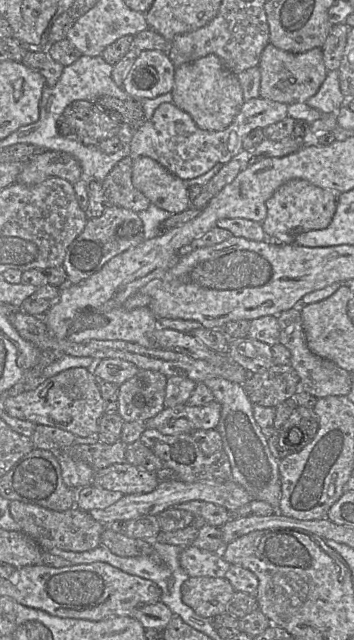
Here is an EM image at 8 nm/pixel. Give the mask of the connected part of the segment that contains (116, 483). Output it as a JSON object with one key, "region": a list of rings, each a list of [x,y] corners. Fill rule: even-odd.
{"region":[[[129,463],[113,464],[95,471],[92,485],[124,495],[145,494],[159,485],[155,473]]]}

